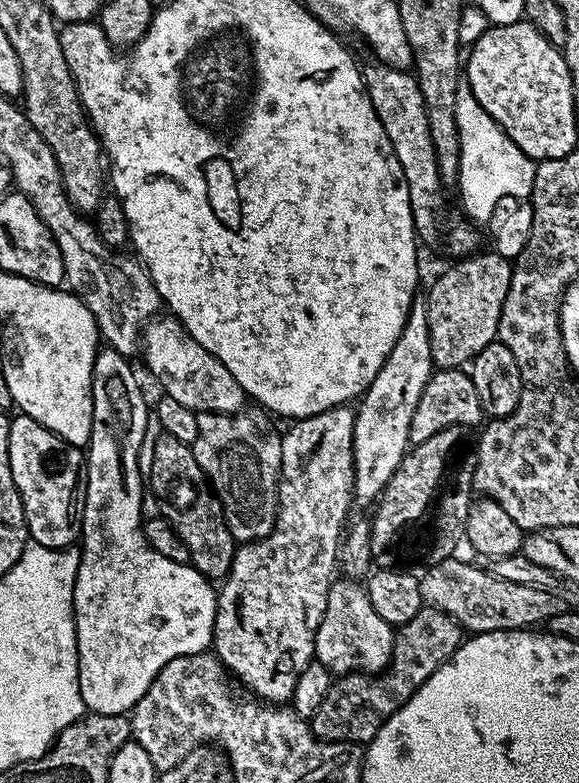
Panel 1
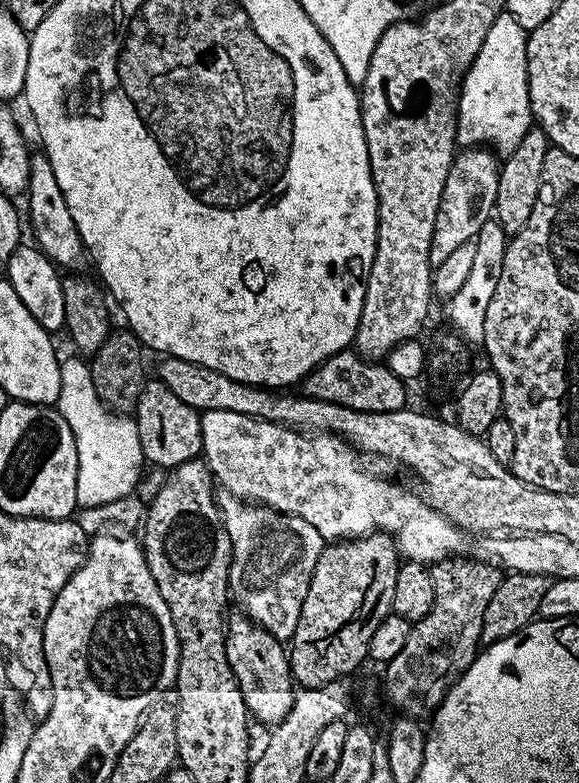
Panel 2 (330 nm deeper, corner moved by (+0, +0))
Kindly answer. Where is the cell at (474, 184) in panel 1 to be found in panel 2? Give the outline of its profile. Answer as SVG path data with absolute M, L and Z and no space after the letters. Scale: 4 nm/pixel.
M508 11L500 13L498 18L494 18L494 26L490 26L490 31L486 33L486 42L482 42L482 50L478 50L478 54L474 58L474 62L464 73L462 83L458 89L458 103L456 105L456 143L461 149L474 148L477 146L487 146L493 153L506 157L514 150L514 146L518 146L518 142L522 142L522 138L528 133L528 129L533 127L534 117L532 107L530 106L530 94L528 93L528 67L526 66L526 46L528 45L528 33L524 31L522 26L518 26L518 22L514 22L514 18Z

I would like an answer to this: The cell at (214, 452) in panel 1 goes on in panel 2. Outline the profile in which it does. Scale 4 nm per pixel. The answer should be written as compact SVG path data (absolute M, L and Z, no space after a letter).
M223 490L217 491L215 497L224 519L226 534L230 534L232 543L228 591L234 604L236 600L235 607L258 627L265 628L274 638L283 642L291 641L298 626L298 618L302 614L302 602L306 602L306 590L310 586L314 566L326 547L322 534L318 534L318 530L314 530L314 526L310 526L310 522L306 522L301 516L291 516L285 512L276 512L273 508L265 508L263 504L240 500Z

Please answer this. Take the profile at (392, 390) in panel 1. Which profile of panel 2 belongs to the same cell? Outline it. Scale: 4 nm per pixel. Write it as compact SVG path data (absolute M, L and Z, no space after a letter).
M477 146L457 151L456 157L452 159L450 174L446 174L442 202L438 202L438 218L434 218L434 238L430 238L430 262L433 269L442 266L446 257L458 250L462 242L475 240L482 224L493 219L499 177L500 164L487 147Z

